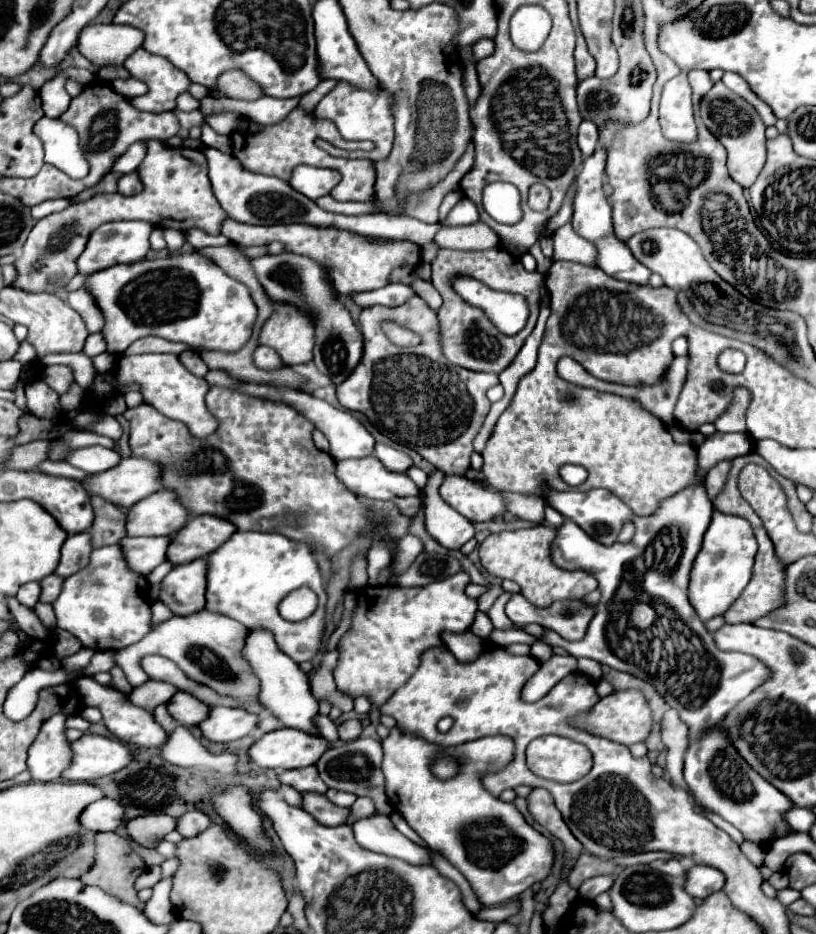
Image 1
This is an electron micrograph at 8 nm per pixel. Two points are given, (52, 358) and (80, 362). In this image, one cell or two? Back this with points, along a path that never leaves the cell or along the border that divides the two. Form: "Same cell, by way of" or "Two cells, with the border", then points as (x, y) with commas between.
Same cell, by way of (66, 358)

